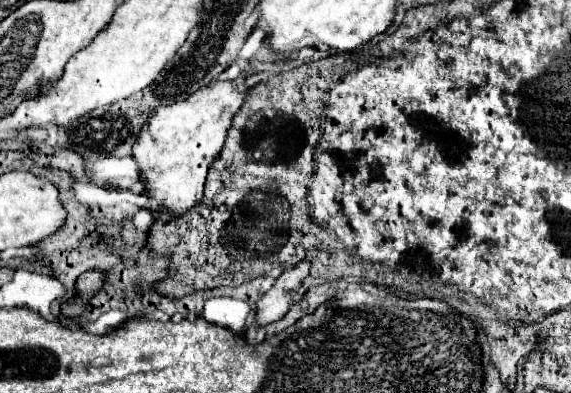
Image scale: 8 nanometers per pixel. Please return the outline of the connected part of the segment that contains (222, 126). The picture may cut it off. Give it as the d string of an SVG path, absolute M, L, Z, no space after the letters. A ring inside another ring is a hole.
M239 76L237 80L217 80L215 84L203 86L181 102L159 106L141 128L139 140L133 146L133 156L145 178L145 194L159 202L159 208L153 212L155 216L161 208L179 216L201 202L207 172L219 158L233 116L249 94L249 88L237 90L241 84L245 84L245 76Z

